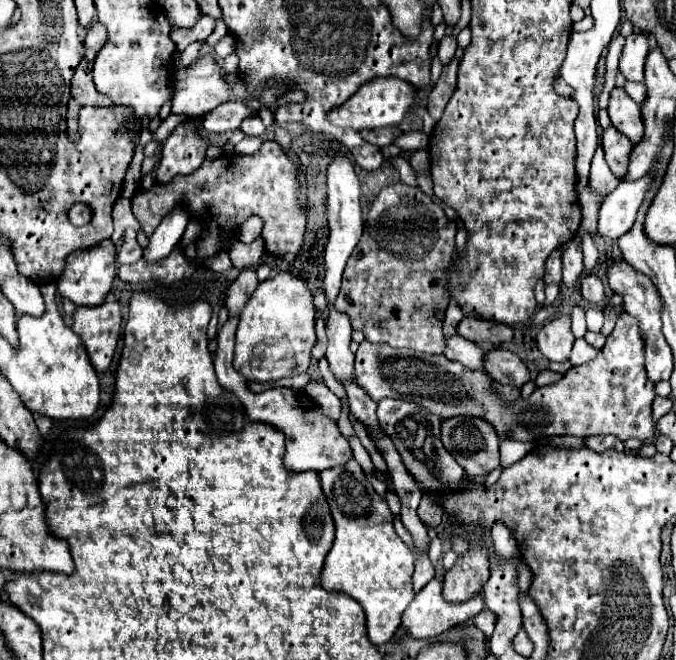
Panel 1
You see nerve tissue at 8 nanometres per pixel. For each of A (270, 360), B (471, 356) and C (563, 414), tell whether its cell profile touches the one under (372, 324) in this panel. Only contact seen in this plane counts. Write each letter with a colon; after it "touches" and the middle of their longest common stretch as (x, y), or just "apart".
A: apart
B: touches (444, 345)
C: touches (403, 348)

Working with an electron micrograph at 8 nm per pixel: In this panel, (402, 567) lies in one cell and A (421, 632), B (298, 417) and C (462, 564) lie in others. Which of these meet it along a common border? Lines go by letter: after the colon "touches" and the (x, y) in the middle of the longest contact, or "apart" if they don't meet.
A: touches (406, 609)
B: touches (336, 465)
C: apart

